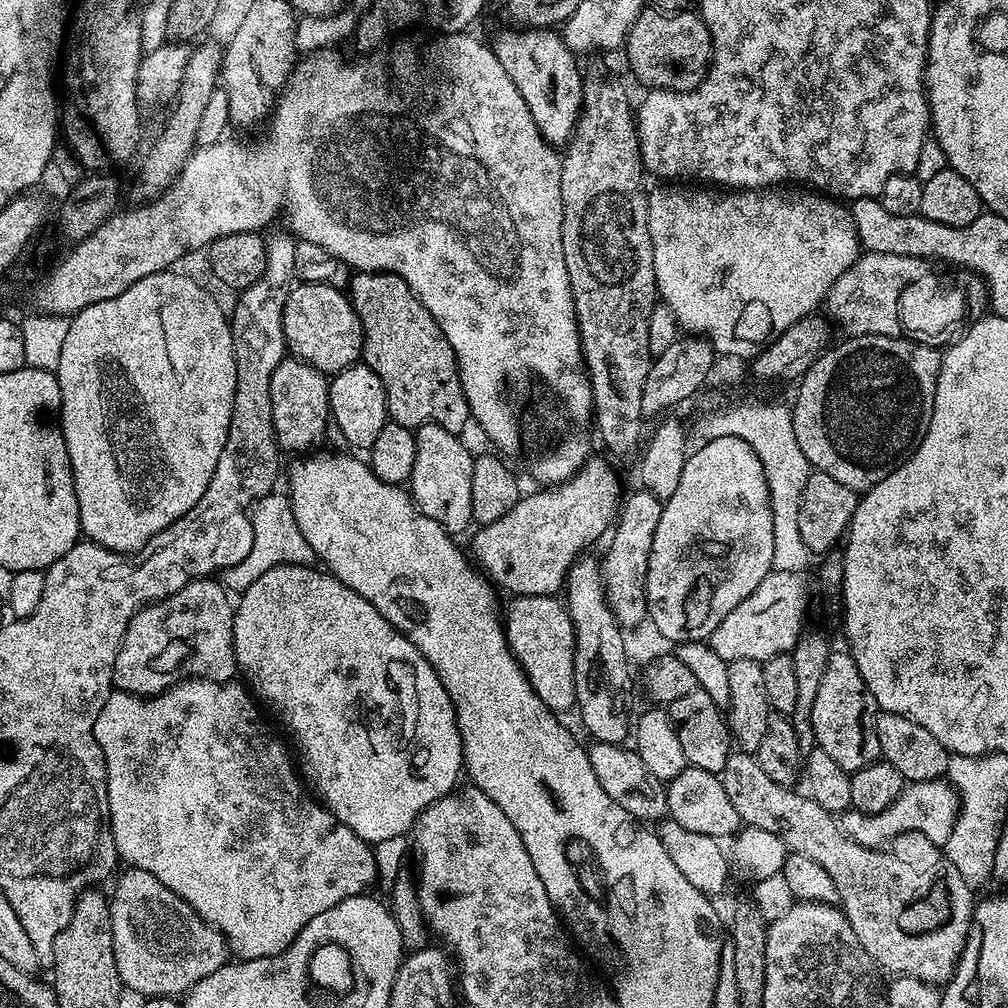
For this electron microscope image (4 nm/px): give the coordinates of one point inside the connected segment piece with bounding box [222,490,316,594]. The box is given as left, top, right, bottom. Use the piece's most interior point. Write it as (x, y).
(277, 540)

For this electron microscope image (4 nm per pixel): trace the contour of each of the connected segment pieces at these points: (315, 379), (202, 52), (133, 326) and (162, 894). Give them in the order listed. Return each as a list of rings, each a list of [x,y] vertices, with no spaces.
[[[285,358],[278,370],[274,370],[274,378],[270,378],[272,425],[276,431],[276,443],[285,453],[311,453],[321,447],[319,444],[323,442],[328,428],[330,432],[328,381],[325,373],[295,358]]]
[[[200,42],[191,49],[186,64],[185,76],[182,78],[180,90],[174,99],[176,109],[168,116],[160,137],[148,148],[144,161],[140,164],[140,173],[136,176],[136,185],[132,188],[133,201],[151,202],[168,189],[168,185],[176,181],[176,175],[186,166],[186,162],[196,151],[196,135],[198,122],[202,119],[204,108],[210,99],[210,94],[218,91],[221,83],[220,67],[224,65],[224,49],[218,43],[204,44]]]
[[[169,270],[150,274],[146,278],[134,282],[134,286],[122,290],[122,294],[118,294],[114,298],[106,298],[106,302],[94,302],[90,306],[83,308],[80,312],[75,313],[68,320],[66,343],[62,345],[62,358],[58,358],[58,366],[54,373],[58,378],[58,390],[60,391],[60,429],[64,435],[66,450],[70,454],[74,490],[78,494],[80,530],[92,543],[109,548],[111,552],[122,552],[125,554],[139,553],[140,549],[146,546],[146,542],[150,542],[150,538],[154,538],[162,530],[169,528],[178,518],[182,518],[182,514],[186,514],[196,505],[198,498],[202,498],[202,494],[206,494],[206,486],[210,486],[210,478],[214,474],[214,466],[218,466],[218,458],[222,458],[222,446],[226,446],[226,434],[230,430],[230,418],[234,410],[234,390],[236,389],[236,367],[234,366],[234,342],[232,341],[232,326],[229,317],[226,315],[225,309],[224,312],[220,309],[219,302],[198,281],[191,280],[190,277],[183,276],[182,273],[176,271],[180,270]]]
[[[131,866],[125,867],[123,870],[125,871],[124,873],[121,871],[115,877],[115,880],[117,879],[116,885],[113,886],[112,892],[110,891],[110,926],[112,927],[112,937],[114,938],[114,962],[118,966],[121,985],[127,991],[129,988],[130,991],[137,992],[140,998],[151,998],[154,996],[180,998],[187,994],[195,984],[202,982],[202,978],[206,978],[206,974],[214,974],[214,970],[218,970],[222,965],[229,963],[230,953],[228,951],[228,942],[224,939],[224,935],[217,928],[206,923],[186,901],[178,898],[178,894],[174,894],[174,890],[162,886],[162,882],[158,882],[158,878],[154,878],[154,874],[150,874],[146,870],[138,870]]]

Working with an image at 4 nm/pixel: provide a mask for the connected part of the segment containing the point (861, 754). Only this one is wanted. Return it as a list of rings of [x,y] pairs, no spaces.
[[[847,650],[833,651],[830,662],[826,662],[818,695],[814,697],[812,729],[816,747],[826,750],[826,754],[830,754],[830,758],[834,758],[834,762],[838,762],[838,766],[849,774],[875,764],[881,759],[877,715],[874,694],[870,694],[862,674],[858,674],[858,662],[854,662],[852,653]]]

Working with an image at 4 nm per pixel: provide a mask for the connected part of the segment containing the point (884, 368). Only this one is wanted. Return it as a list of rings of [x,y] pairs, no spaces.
[[[849,336],[841,341],[841,344],[833,343],[827,351],[821,353],[814,362],[814,366],[810,366],[806,375],[800,377],[798,381],[800,389],[796,392],[796,404],[791,405],[794,433],[798,438],[799,446],[802,446],[802,453],[806,454],[806,458],[809,459],[811,467],[815,471],[830,474],[830,478],[842,482],[842,486],[850,486],[850,490],[863,494],[868,489],[878,486],[878,482],[882,482],[882,478],[894,474],[894,470],[898,470],[898,466],[905,464],[918,450],[922,438],[928,433],[930,418],[934,410],[934,390],[936,389],[936,379],[940,373],[942,352],[939,347],[905,340],[903,336]]]

